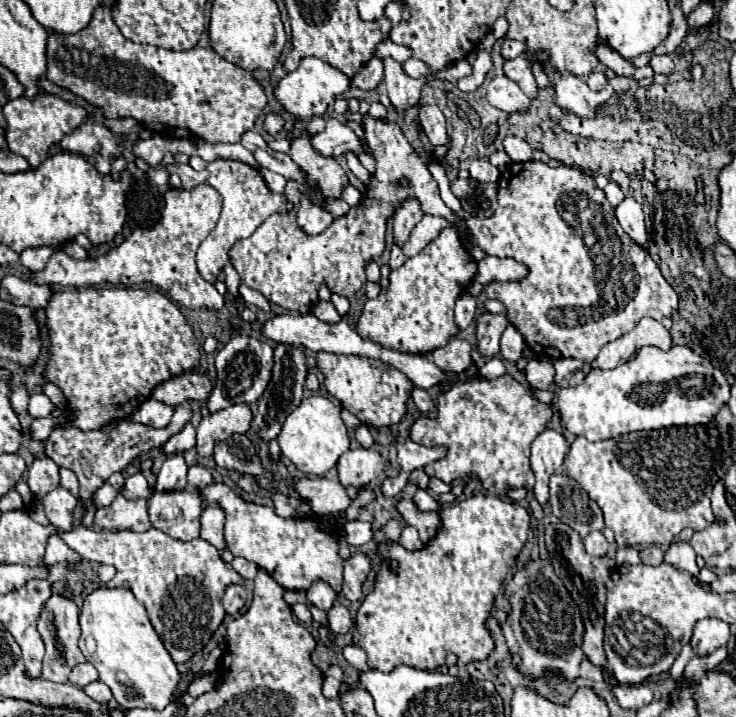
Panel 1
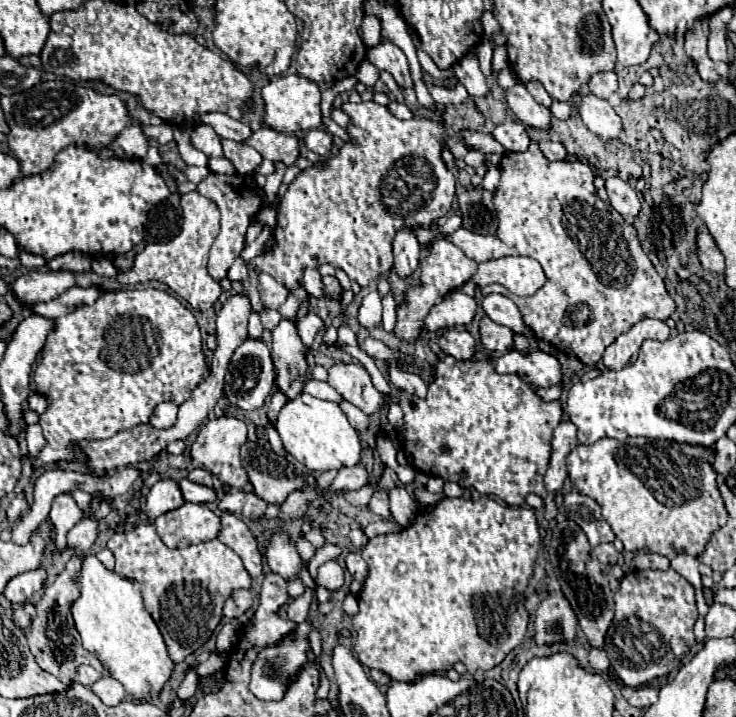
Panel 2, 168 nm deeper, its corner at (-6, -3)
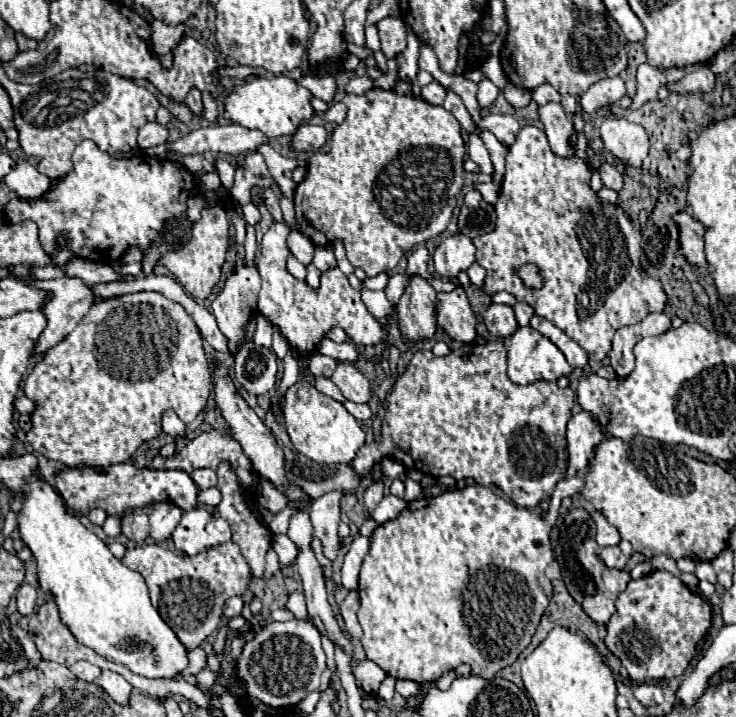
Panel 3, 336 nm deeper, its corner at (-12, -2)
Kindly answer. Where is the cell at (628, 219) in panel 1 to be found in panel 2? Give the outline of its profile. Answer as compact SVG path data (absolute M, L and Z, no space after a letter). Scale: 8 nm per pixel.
M608 178L606 180L606 190L608 190L608 196L610 196L610 204L626 218L626 220L636 220L640 210L642 210L642 204L638 200L638 194L620 178Z

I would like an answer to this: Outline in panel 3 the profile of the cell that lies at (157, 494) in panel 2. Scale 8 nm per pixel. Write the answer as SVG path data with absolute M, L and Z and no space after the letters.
M156 503L154 505L154 511L150 515L150 537L160 543L160 541L166 541L172 531L176 529L176 525L180 523L180 515L182 511L172 505L172 503Z

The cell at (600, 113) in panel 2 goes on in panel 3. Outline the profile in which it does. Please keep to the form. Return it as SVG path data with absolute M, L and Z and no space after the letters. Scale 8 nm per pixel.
M610 115L606 121L602 121L600 133L604 147L614 157L618 157L634 169L642 167L644 159L648 157L648 135L644 127Z

